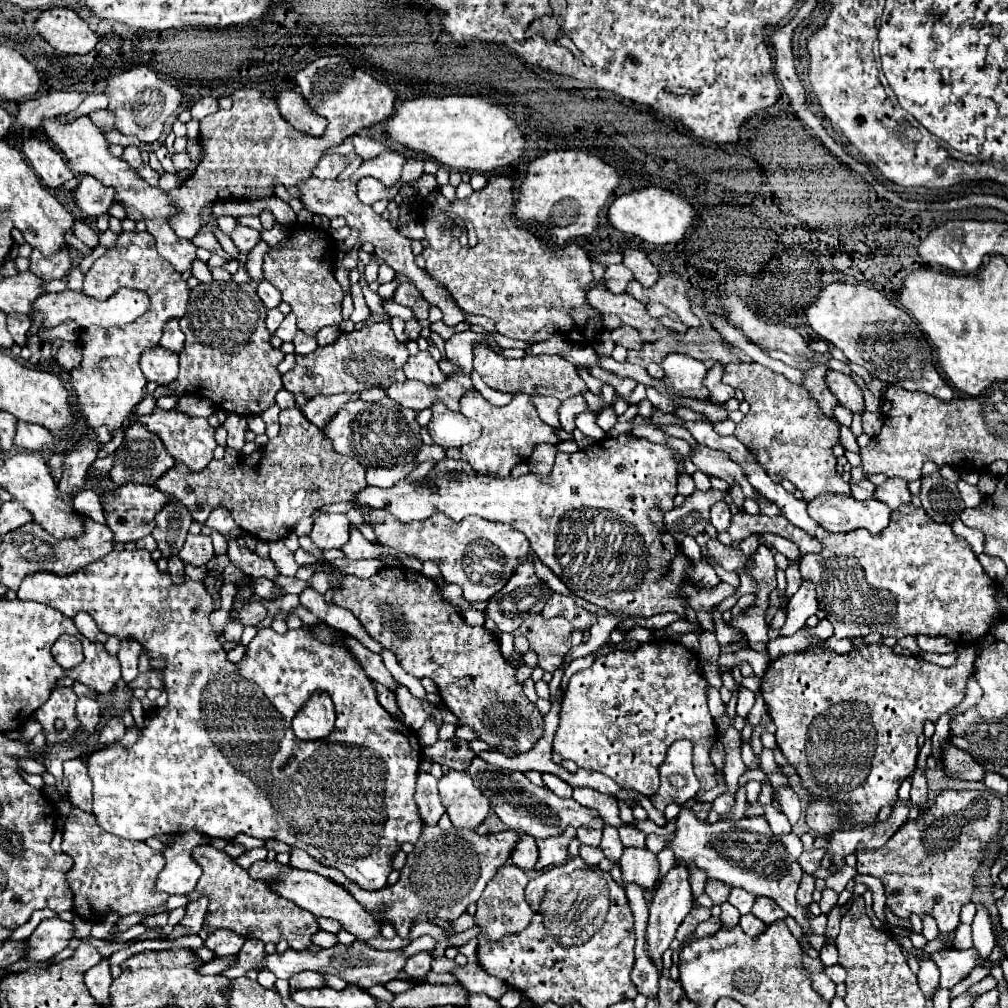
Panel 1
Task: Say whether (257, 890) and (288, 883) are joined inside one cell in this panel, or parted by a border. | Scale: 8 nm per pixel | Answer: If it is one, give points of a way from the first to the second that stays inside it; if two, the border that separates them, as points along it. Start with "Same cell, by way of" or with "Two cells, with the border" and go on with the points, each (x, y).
Two cells, with the border (247, 870), (249, 877), (253, 879), (274, 880), (275, 884), (273, 886), (279, 895), (294, 901), (301, 909), (312, 913), (316, 919)

